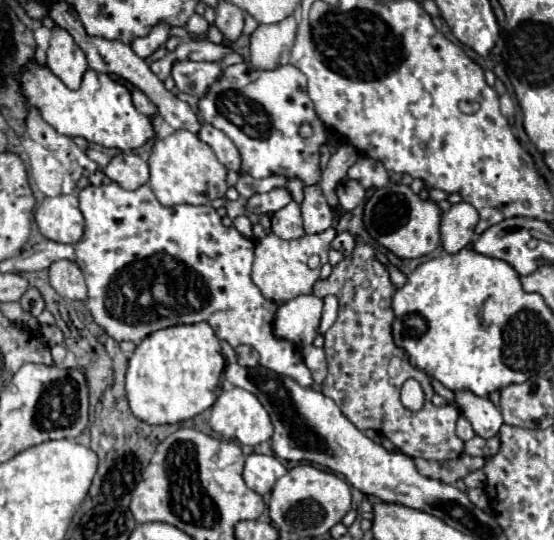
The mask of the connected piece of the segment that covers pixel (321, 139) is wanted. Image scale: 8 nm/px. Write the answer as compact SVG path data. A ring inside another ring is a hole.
M250 63L230 65L222 69L222 75L208 87L206 95L198 99L198 115L224 131L240 151L242 157L242 173L252 175L254 179L262 179L268 175L284 175L284 177L300 177L304 185L312 185L320 181L320 145L326 143L324 125L318 119L314 105L306 91L306 75L294 65L282 65L270 71L254 69ZM308 123L312 127L312 137L304 139L298 135L298 129Z

